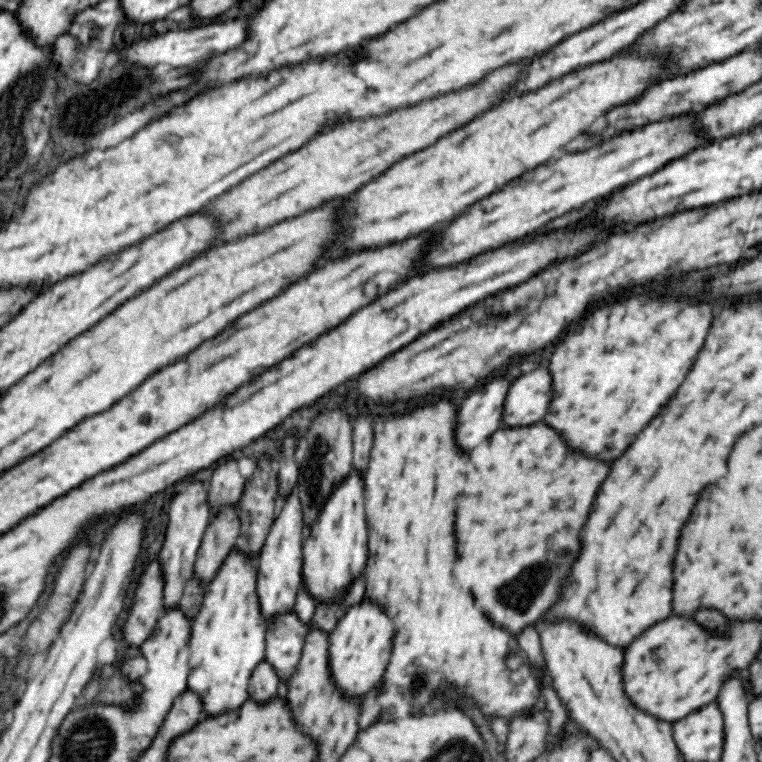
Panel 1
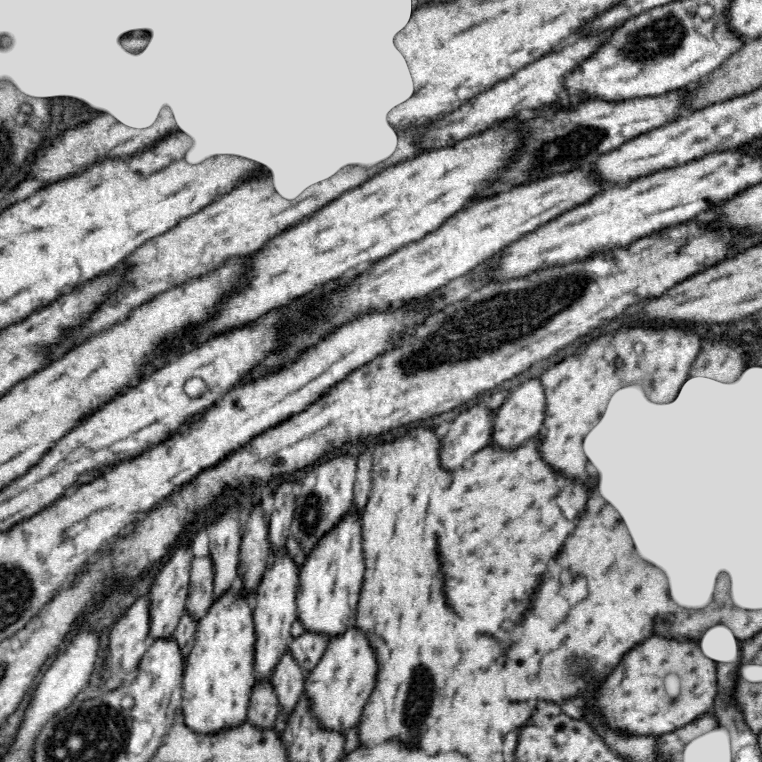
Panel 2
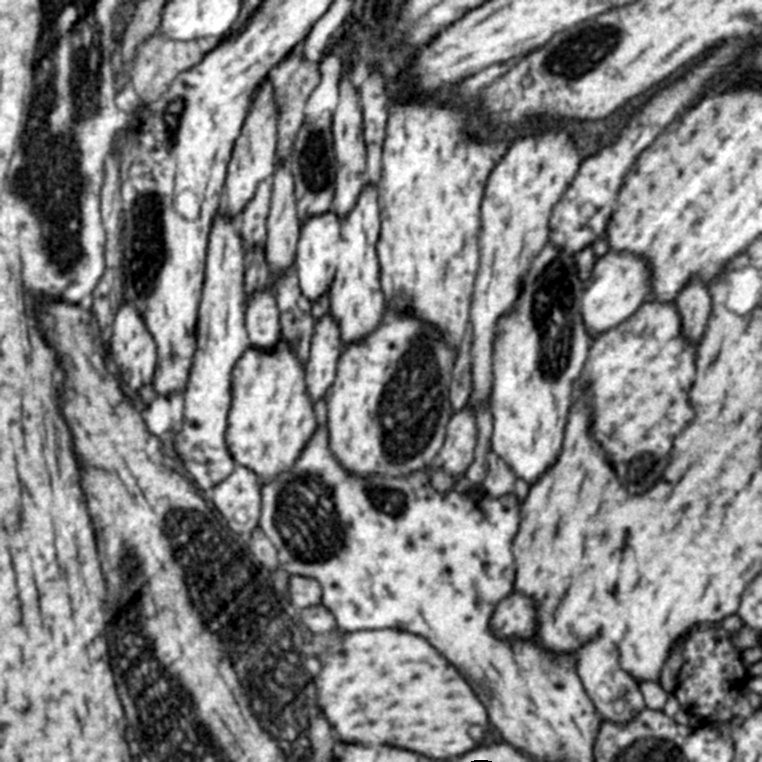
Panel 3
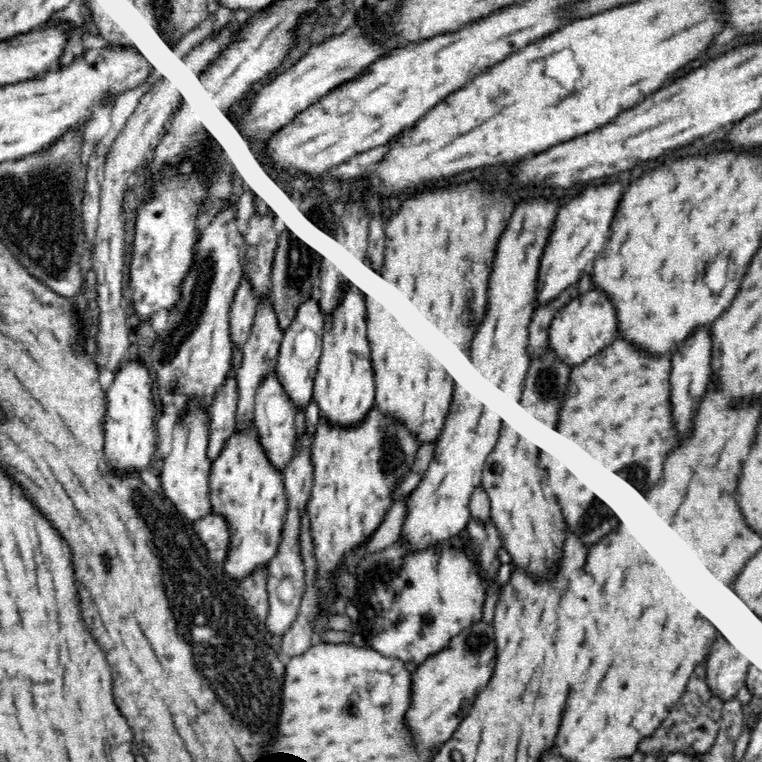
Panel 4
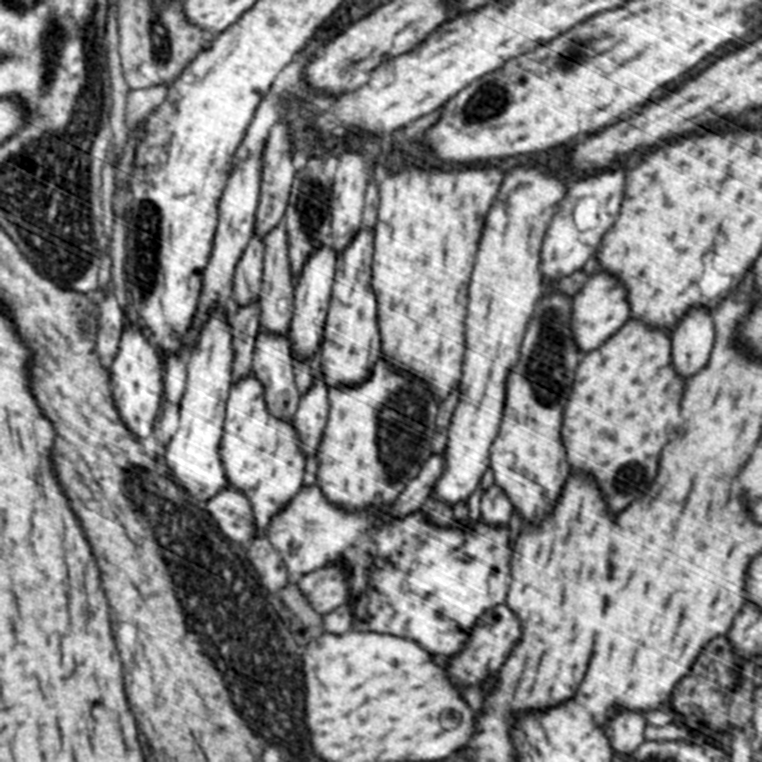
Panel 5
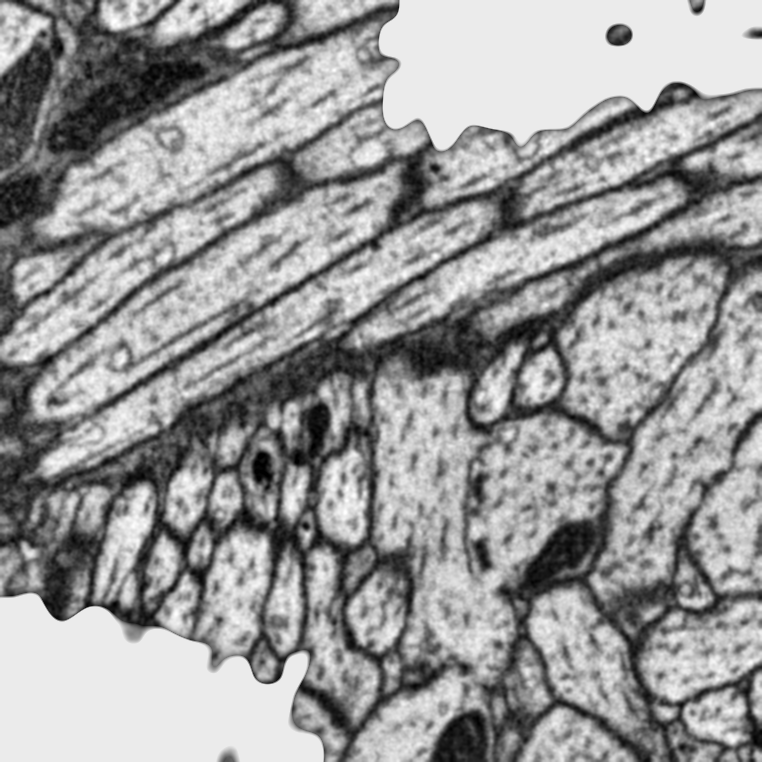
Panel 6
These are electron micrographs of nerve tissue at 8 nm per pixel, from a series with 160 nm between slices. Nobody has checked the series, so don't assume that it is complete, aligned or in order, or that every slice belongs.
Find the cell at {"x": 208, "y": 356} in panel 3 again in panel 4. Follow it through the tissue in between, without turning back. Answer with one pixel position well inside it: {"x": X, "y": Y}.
{"x": 185, "y": 479}

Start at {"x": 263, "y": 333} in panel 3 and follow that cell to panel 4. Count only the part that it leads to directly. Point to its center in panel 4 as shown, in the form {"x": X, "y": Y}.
{"x": 274, "y": 412}

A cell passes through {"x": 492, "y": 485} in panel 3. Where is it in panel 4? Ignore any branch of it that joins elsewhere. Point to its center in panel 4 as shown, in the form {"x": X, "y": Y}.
{"x": 484, "y": 541}

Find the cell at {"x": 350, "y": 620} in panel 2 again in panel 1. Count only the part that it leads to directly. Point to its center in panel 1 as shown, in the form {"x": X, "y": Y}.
{"x": 335, "y": 555}

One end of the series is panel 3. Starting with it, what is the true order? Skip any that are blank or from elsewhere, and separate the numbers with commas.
3, 5, 4, 6, 1, 2

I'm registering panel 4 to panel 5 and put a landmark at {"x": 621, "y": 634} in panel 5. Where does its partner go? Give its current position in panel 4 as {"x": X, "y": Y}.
{"x": 609, "y": 646}

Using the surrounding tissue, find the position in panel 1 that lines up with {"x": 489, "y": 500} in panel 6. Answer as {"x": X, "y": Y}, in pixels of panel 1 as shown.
{"x": 489, "y": 500}

